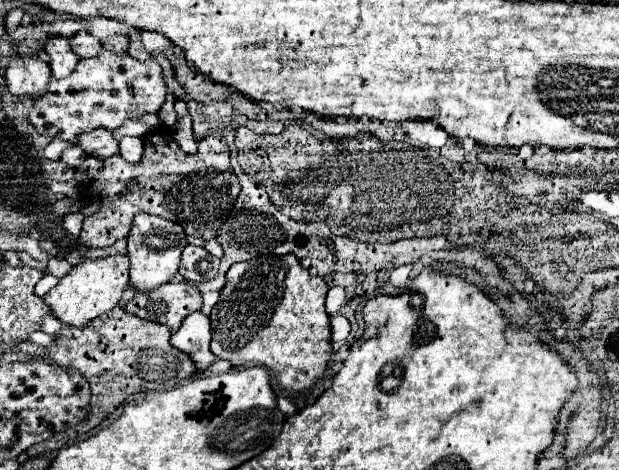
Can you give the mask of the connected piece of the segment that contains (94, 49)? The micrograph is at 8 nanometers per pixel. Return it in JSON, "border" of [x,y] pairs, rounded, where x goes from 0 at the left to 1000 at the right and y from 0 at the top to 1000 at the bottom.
{"border":[[[128,68],[124,77],[118,77],[115,98],[118,98],[118,111],[128,115],[131,123],[150,123],[163,115],[163,89],[144,68]]]}

